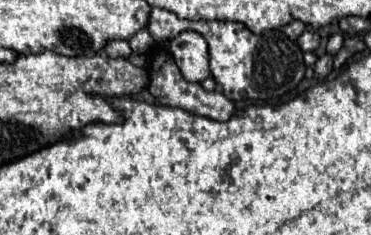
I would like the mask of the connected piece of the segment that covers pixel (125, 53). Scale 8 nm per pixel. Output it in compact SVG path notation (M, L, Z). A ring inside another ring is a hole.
M112 40L106 44L106 54L110 58L128 58L132 54L129 43L125 40Z

